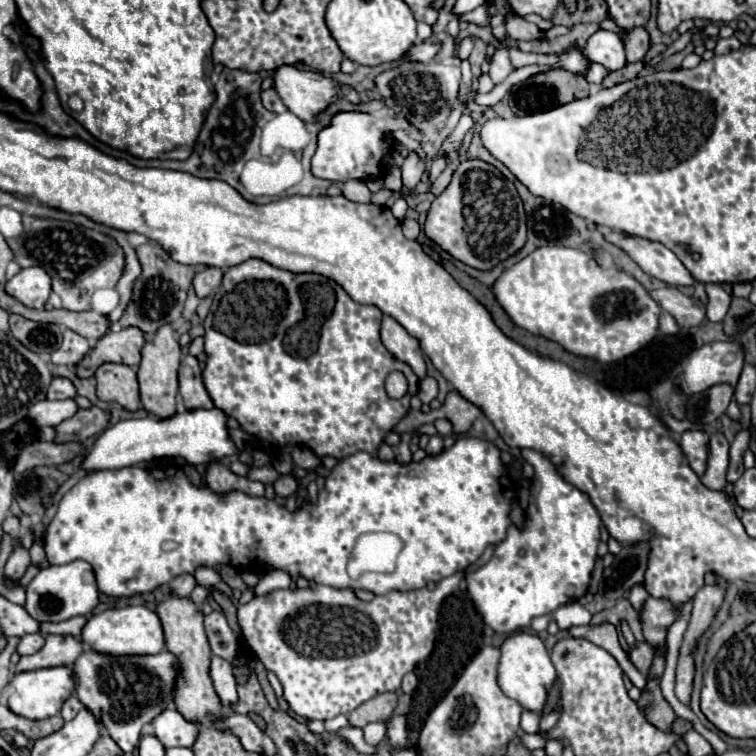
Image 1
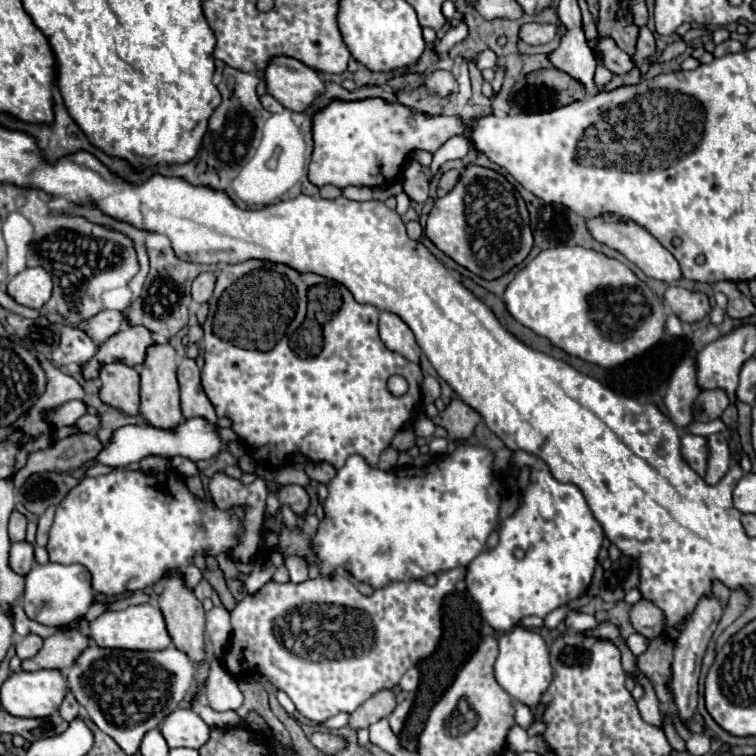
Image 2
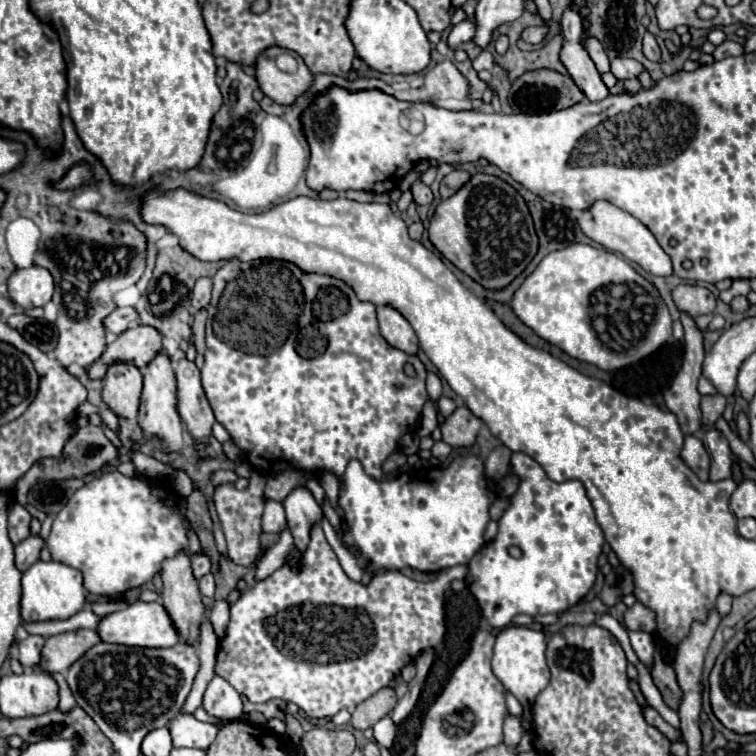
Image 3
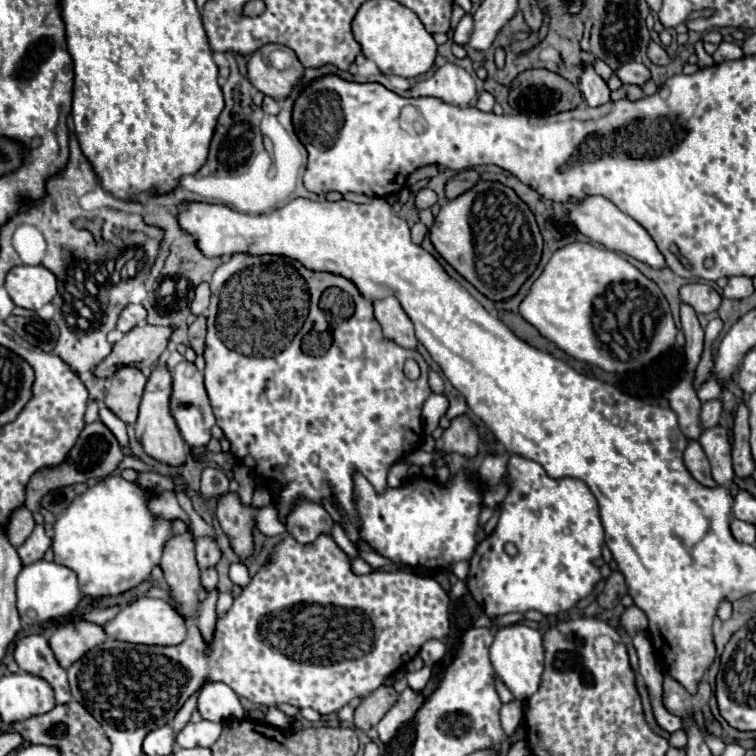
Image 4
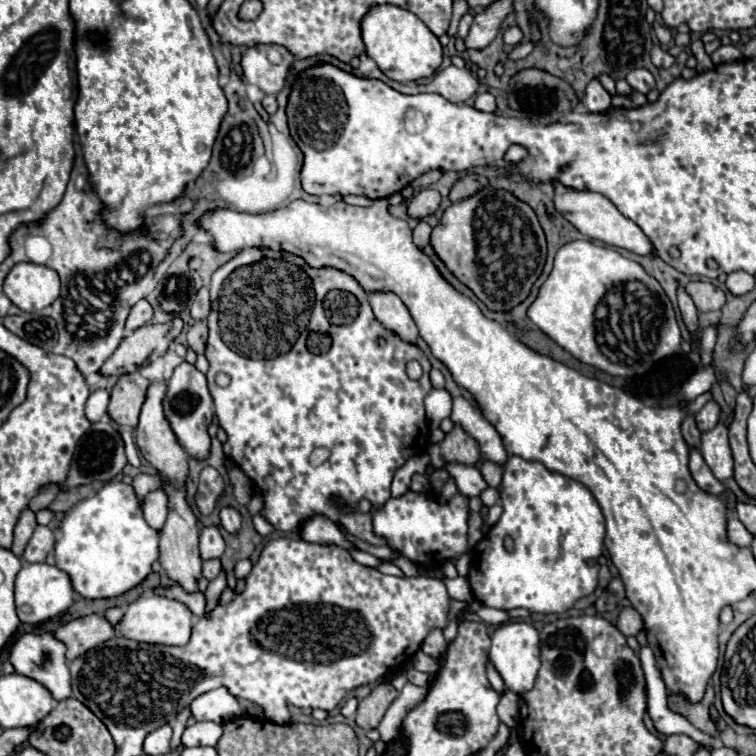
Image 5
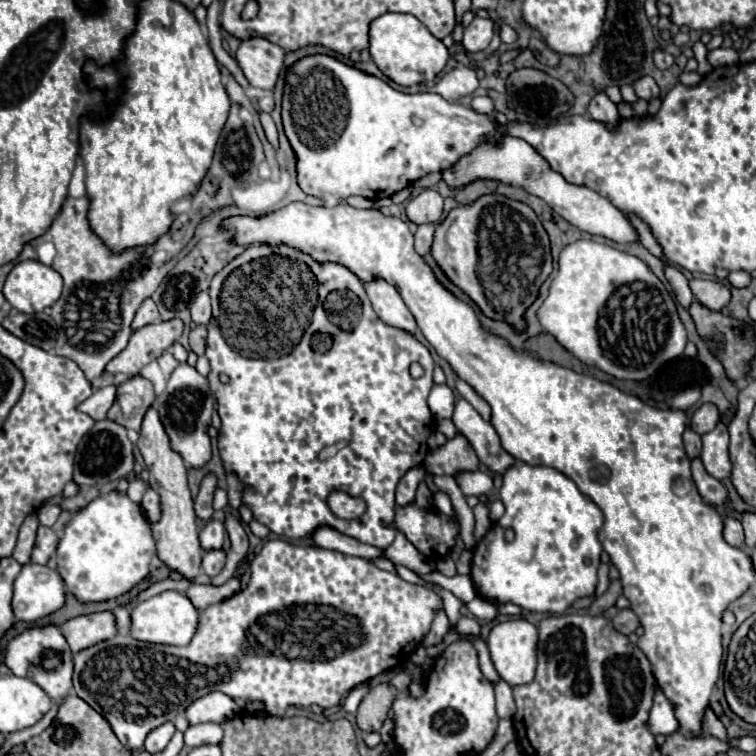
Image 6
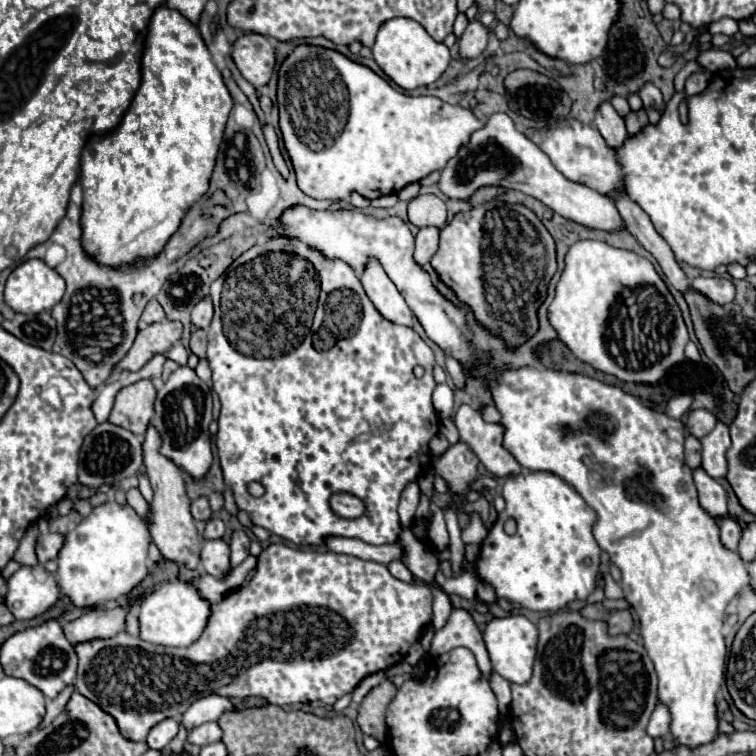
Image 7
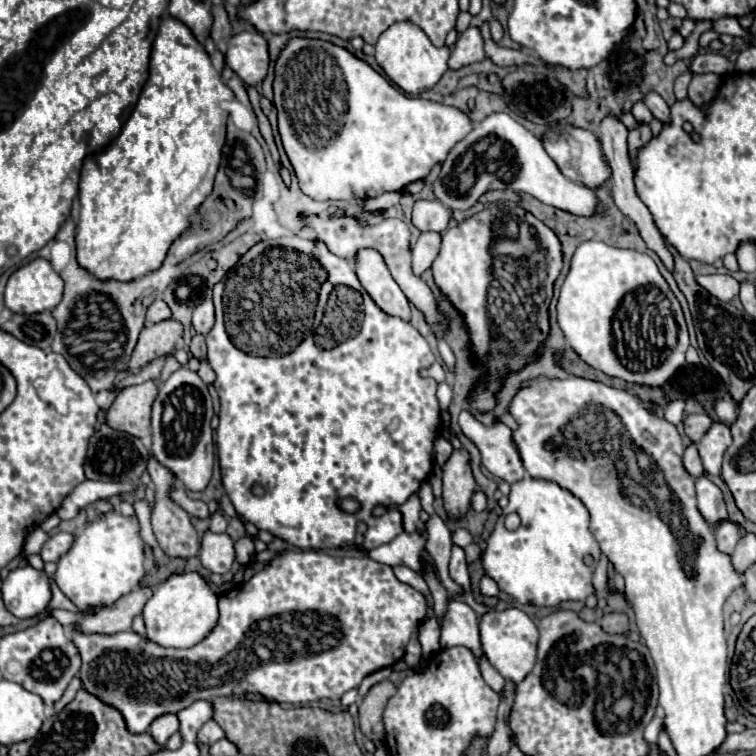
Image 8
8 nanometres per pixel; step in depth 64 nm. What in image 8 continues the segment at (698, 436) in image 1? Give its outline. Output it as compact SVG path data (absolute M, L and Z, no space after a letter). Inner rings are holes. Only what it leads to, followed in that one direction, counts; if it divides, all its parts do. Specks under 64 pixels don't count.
M698 476L696 494L698 494L698 510L708 522L722 522L726 518L724 496L714 482L710 482L706 476Z

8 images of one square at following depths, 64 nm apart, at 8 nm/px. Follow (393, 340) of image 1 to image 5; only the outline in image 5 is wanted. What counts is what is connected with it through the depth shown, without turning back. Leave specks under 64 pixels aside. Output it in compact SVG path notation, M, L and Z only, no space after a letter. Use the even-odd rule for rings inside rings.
M392 292L370 294L370 306L374 310L376 320L384 328L398 334L400 340L416 344L416 338L418 338L416 324L412 320L408 308L402 304L402 300L396 294L392 294Z

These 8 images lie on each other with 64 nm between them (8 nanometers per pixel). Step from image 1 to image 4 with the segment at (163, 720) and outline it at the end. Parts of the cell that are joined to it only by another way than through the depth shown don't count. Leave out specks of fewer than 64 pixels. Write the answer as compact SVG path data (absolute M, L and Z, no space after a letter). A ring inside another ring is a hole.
M202 720L202 722L188 722L178 734L176 734L176 744L180 748L210 748L218 736L222 732L222 724L210 722L210 720Z

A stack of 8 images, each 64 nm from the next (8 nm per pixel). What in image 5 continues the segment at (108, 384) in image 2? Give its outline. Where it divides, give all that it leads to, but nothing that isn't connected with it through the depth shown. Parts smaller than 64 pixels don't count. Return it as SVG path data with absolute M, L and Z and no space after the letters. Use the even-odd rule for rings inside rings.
M140 372L122 374L118 378L114 388L110 390L110 404L108 404L108 414L112 420L116 420L116 424L136 428L148 384L150 382Z

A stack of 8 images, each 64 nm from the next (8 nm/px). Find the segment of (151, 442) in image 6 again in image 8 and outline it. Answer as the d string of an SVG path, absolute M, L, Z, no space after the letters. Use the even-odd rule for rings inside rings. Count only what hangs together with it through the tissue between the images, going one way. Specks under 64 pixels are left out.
M150 458L148 460L148 474L152 478L152 484L154 484L154 510L152 510L152 530L154 530L154 536L160 544L160 548L164 550L166 556L176 556L176 558L192 558L192 556L198 556L198 550L200 550L200 542L198 542L198 534L190 522L190 514L180 508L172 498L170 498L170 490L176 482L176 476L164 468L164 464L160 464L158 460Z

